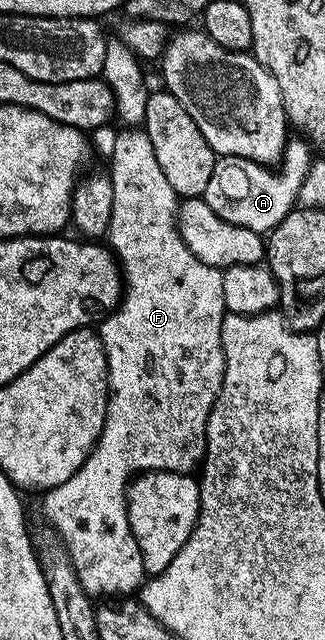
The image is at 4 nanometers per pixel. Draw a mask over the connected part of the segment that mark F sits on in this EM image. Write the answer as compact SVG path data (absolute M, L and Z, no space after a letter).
M126 129L114 143L114 208L112 209L112 225L108 236L108 247L114 252L124 272L124 298L118 310L106 316L100 323L102 344L108 357L108 369L110 370L110 412L106 418L106 428L100 437L100 441L94 447L94 452L88 457L86 464L78 470L76 477L64 481L56 490L49 492L46 499L46 519L58 530L57 538L64 544L66 552L70 555L71 562L80 579L80 585L86 590L87 595L110 595L106 597L130 597L133 593L141 592L148 576L145 571L144 558L141 556L140 545L137 544L133 535L132 525L129 524L129 501L127 492L137 477L146 472L167 471L189 475L197 472L206 462L206 430L212 409L220 397L220 389L224 385L226 376L226 354L224 353L224 341L222 330L227 317L227 309L224 305L224 277L222 271L212 265L204 265L178 232L178 209L180 197L168 185L168 177L164 177L164 169L160 169L160 161L156 161L156 149L152 149L152 141L142 129Z

